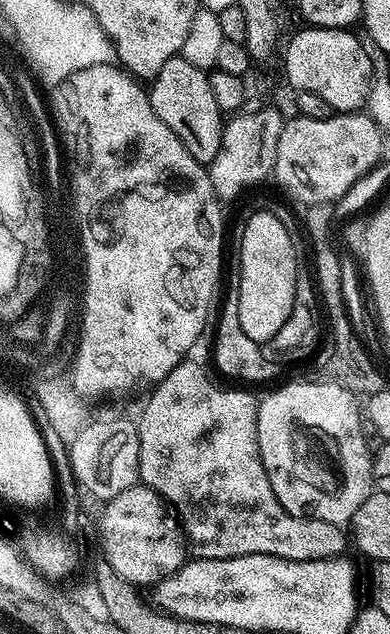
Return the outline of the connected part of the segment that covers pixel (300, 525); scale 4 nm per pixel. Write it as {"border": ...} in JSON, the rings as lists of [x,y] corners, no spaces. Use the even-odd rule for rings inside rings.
{"border":[[[187,359],[179,363],[163,381],[158,382],[149,390],[150,398],[142,409],[142,418],[137,418],[136,424],[140,435],[140,467],[138,475],[141,484],[147,485],[149,489],[155,489],[163,501],[170,506],[176,514],[182,532],[188,542],[188,549],[195,558],[204,559],[232,559],[242,555],[268,555],[280,559],[292,559],[293,561],[329,561],[331,557],[343,556],[347,551],[348,537],[344,534],[343,526],[324,523],[324,519],[315,517],[293,517],[284,507],[280,507],[280,499],[276,499],[276,491],[272,491],[272,483],[268,483],[268,471],[264,471],[264,463],[260,459],[260,447],[258,446],[258,402],[257,396],[253,397],[246,387],[230,387],[225,389],[217,385],[212,378],[206,374],[202,365],[197,365],[193,359]]]}

